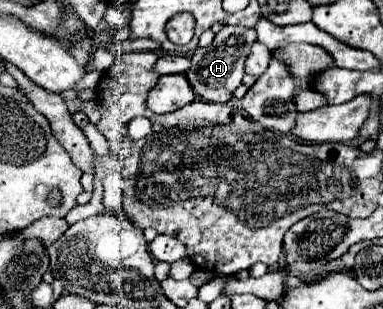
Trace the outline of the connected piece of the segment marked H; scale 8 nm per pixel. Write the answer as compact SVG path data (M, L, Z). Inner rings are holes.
M225 26L221 32L215 34L215 40L207 48L197 48L191 56L191 68L187 70L187 80L191 82L197 96L211 100L211 102L227 102L231 100L233 90L241 84L245 72L245 60L251 46L257 42L255 28L245 26Z

